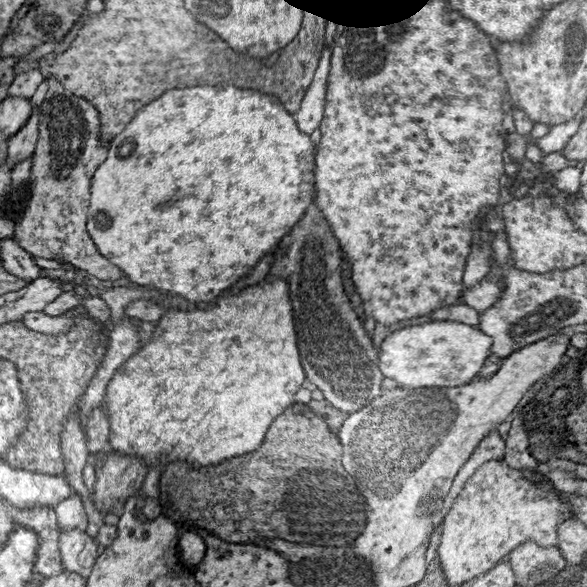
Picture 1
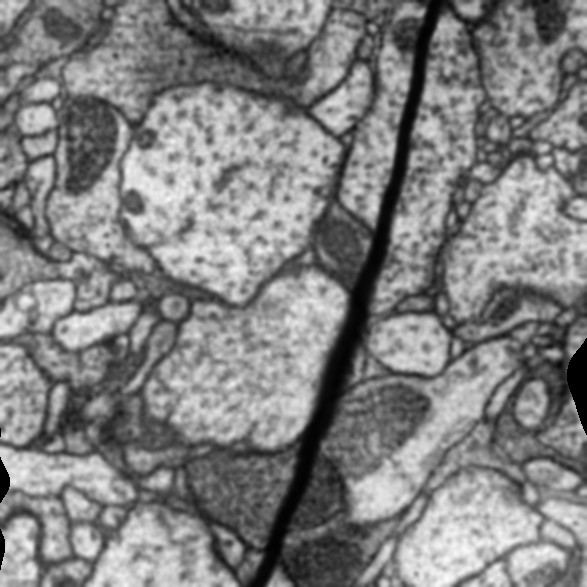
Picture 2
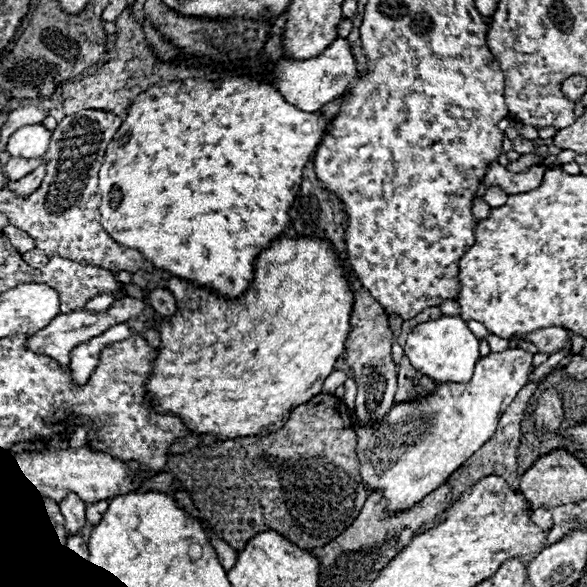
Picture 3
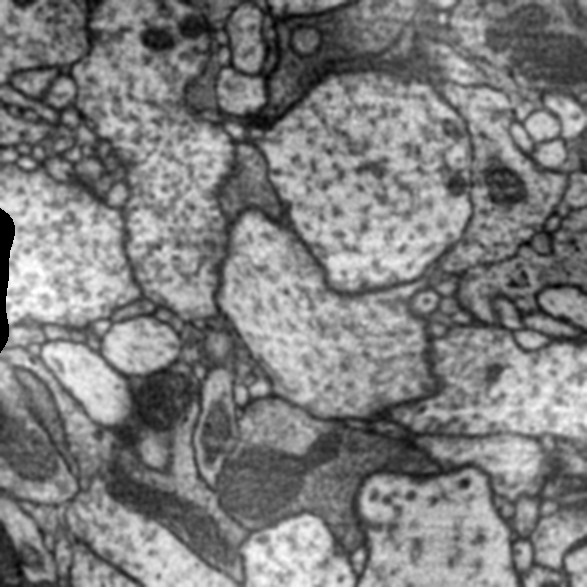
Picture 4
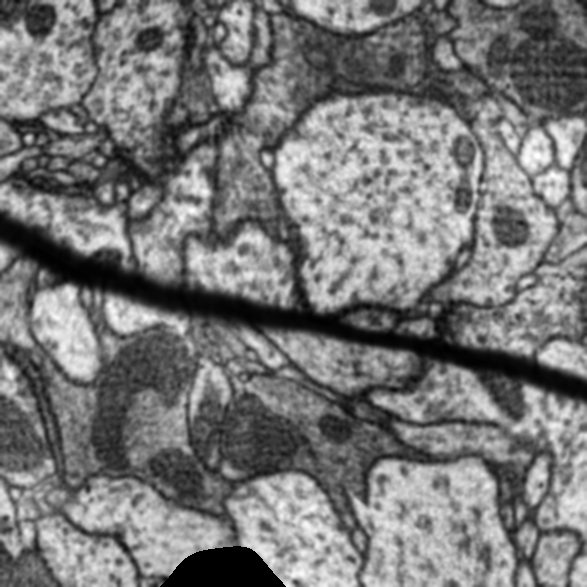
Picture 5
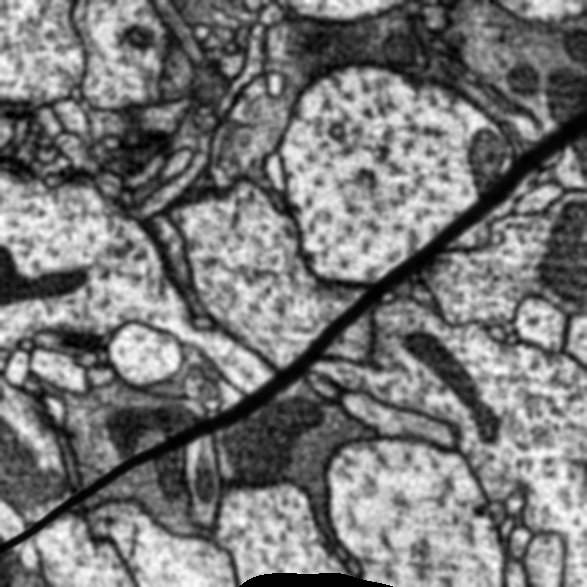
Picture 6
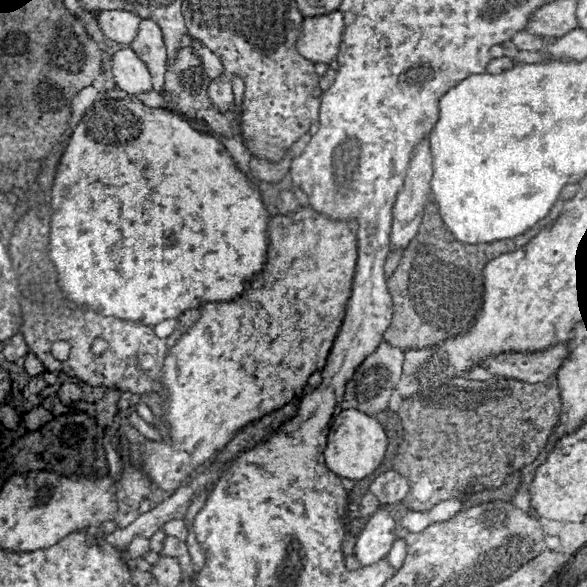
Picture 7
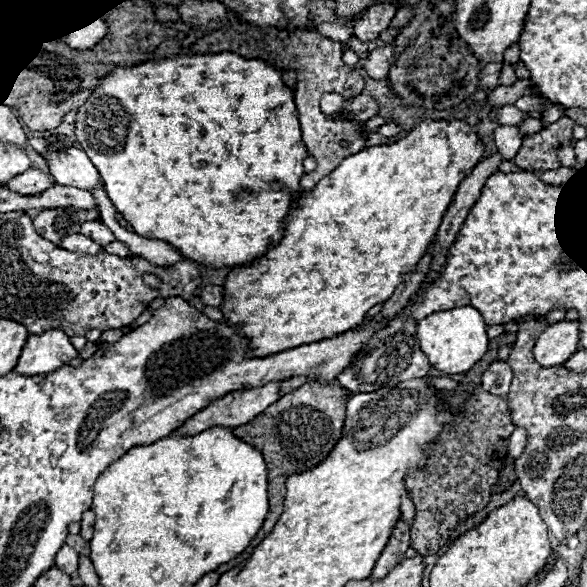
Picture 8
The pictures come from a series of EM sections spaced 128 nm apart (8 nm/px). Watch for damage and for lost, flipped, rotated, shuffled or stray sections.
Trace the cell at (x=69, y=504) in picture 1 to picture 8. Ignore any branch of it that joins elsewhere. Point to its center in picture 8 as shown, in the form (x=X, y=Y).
(x=67, y=561)

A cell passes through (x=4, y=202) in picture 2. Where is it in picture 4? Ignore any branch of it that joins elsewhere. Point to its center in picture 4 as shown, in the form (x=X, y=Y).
(x=509, y=196)

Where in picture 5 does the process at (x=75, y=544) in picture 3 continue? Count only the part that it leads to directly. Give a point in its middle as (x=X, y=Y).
(x=524, y=582)

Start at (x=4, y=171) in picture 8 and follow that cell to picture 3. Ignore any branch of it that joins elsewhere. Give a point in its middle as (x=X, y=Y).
(x=31, y=115)

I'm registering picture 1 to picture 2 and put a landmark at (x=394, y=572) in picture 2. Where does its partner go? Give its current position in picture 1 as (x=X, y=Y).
(x=421, y=578)

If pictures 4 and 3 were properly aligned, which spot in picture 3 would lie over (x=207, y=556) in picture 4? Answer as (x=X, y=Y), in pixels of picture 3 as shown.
(x=365, y=575)

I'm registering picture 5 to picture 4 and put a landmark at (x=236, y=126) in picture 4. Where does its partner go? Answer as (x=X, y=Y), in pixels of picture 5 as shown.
(x=236, y=131)

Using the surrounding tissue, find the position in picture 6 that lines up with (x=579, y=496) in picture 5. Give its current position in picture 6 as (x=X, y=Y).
(x=566, y=494)

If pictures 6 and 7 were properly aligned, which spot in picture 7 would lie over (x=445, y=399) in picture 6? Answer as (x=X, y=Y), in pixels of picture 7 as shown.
(x=395, y=121)

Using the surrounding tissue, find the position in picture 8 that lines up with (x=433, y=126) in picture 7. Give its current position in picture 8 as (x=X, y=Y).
(x=141, y=450)

